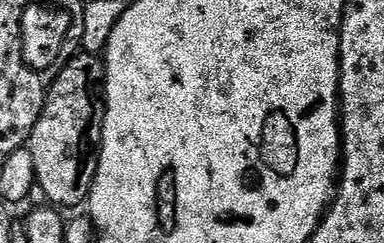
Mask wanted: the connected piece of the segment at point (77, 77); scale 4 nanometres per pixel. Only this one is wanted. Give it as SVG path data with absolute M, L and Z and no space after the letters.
M67 62L67 65L59 72L59 77L56 78L52 84L46 89L45 95L41 100L41 107L39 110L39 116L35 120L35 125L31 127L31 135L29 137L29 151L33 158L33 174L35 175L35 183L37 185L37 192L40 192L45 199L48 200L48 205L59 206L55 204L71 204L75 200L75 195L79 192L79 171L83 168L83 139L87 136L87 131L91 128L91 115L96 115L97 108L91 105L91 80L87 77L87 68L83 64L75 64L79 62Z

